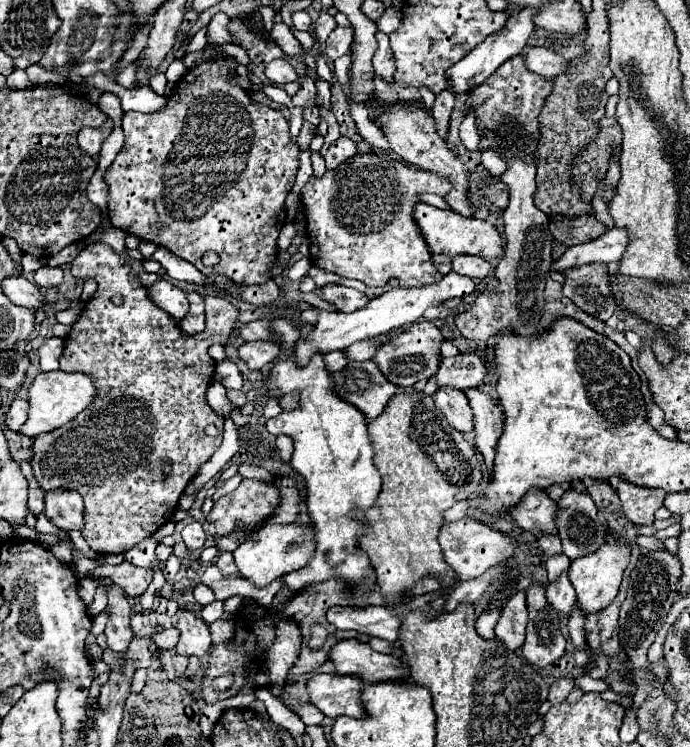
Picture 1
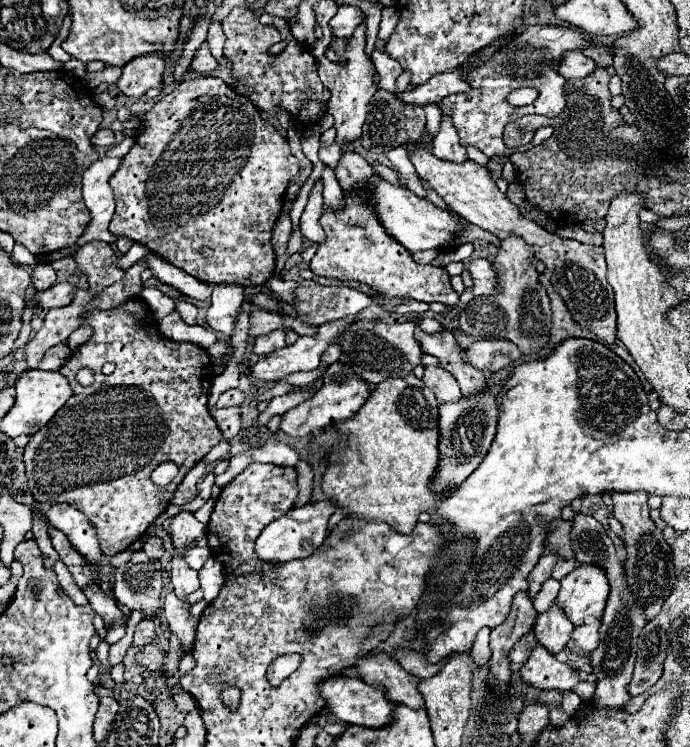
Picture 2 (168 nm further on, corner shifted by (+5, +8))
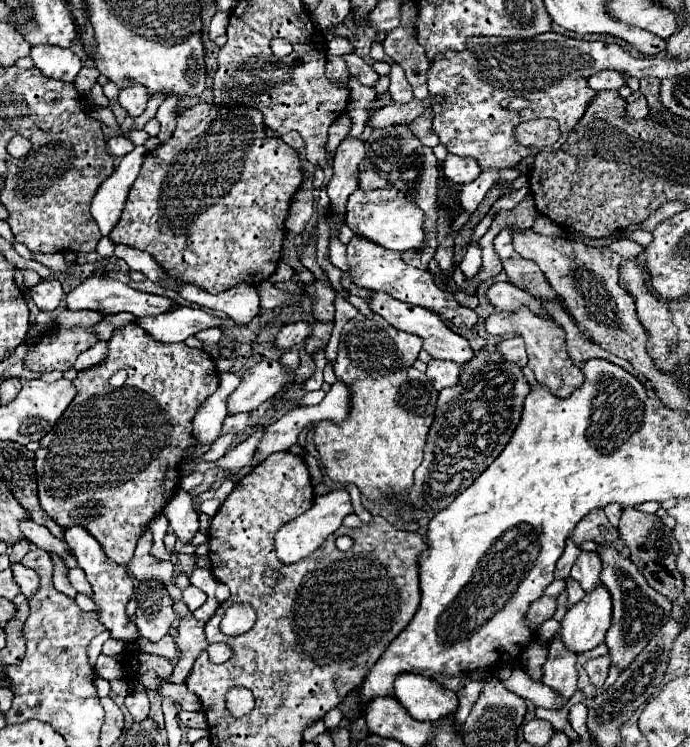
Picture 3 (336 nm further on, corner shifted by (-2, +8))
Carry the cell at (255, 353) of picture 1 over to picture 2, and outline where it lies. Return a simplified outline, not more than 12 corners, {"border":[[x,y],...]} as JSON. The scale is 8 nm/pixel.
{"border":[[284,330],[258,336],[254,354],[266,356],[284,346]]}

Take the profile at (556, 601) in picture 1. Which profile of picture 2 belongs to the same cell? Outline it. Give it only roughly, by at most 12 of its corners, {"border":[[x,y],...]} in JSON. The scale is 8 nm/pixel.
{"border":[[556,602],[538,614],[536,638],[552,654],[564,650],[572,622]]}

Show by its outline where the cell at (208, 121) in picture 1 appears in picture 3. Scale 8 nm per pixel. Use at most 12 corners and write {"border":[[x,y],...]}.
{"border":[[197,104],[113,244],[211,294],[273,274],[297,152]]}

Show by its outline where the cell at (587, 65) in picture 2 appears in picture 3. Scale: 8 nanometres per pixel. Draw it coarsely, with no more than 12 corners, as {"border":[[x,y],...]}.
{"border":[[603,70],[589,78],[593,90],[619,90],[625,78]]}

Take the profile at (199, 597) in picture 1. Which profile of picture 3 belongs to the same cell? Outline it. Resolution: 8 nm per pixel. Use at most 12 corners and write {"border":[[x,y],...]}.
{"border":[[195,586],[183,590],[183,602],[195,612],[205,602],[205,592]]}

